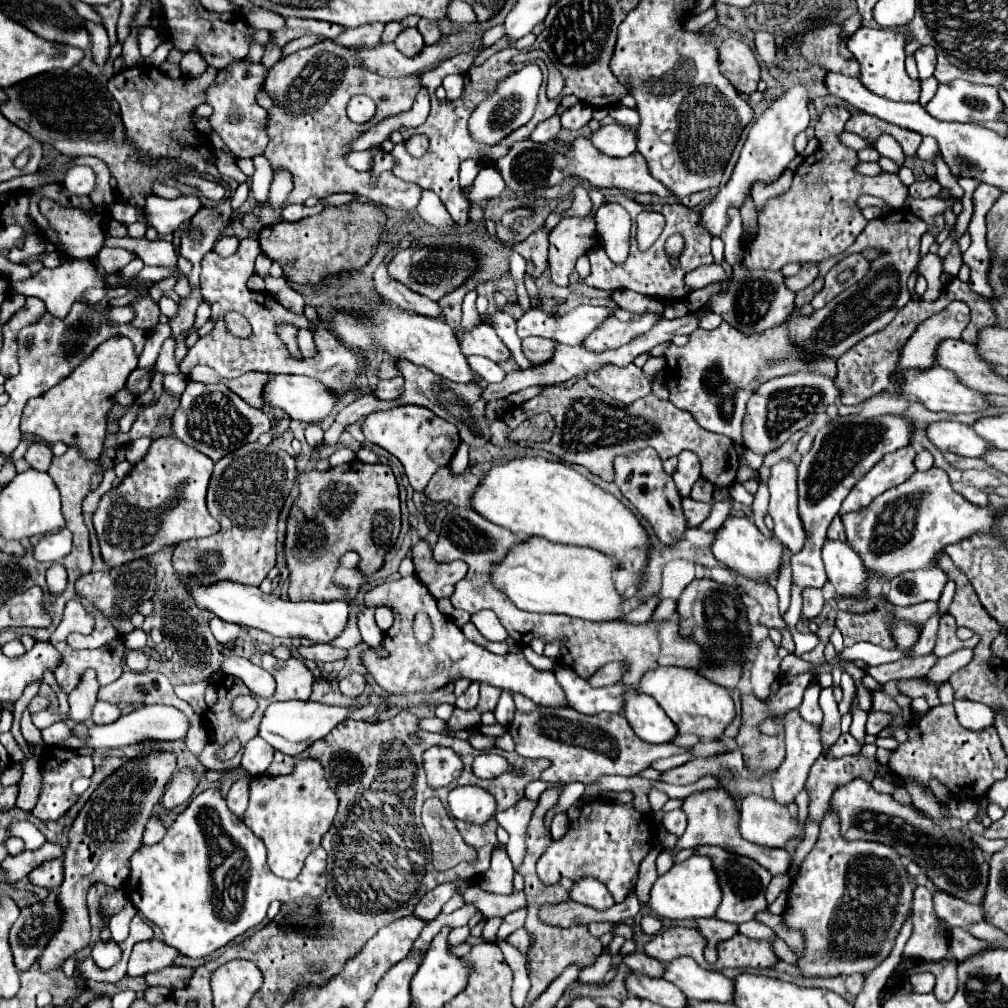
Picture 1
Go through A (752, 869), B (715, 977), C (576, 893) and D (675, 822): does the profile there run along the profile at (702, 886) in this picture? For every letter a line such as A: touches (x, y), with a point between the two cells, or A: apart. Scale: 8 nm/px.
A: touches (718, 878)
B: apart
C: apart
D: apart

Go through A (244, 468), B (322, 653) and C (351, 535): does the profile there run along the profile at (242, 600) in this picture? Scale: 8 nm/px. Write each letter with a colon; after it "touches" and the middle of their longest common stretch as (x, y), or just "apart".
A: touches (218, 581)
B: touches (321, 643)
C: touches (316, 601)

